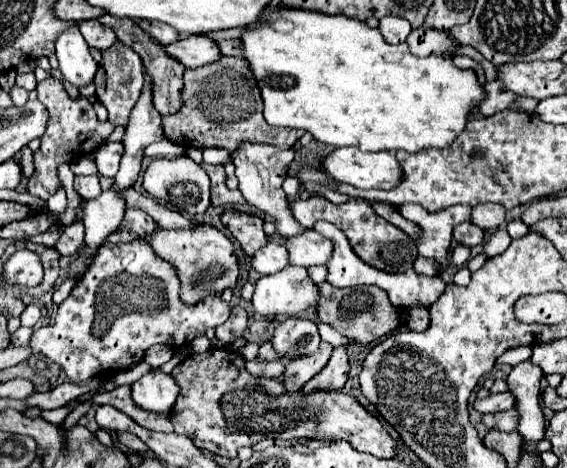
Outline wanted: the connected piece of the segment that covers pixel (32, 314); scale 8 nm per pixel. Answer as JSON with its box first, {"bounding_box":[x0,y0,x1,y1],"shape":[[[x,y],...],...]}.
{"bounding_box":[20,305,40,327],"shape":[[[28,305],[24,309],[24,313],[20,315],[20,321],[22,321],[22,327],[34,327],[38,321],[40,321],[40,309],[36,305]]]}

